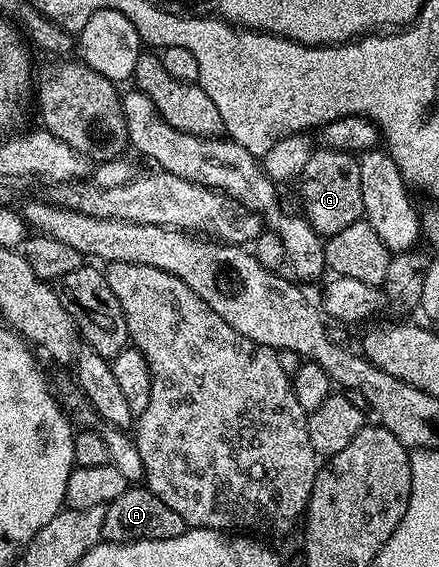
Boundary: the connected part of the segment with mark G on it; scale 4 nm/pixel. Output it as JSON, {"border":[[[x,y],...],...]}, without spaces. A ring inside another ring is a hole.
{"border":[[[335,149],[314,150],[307,161],[301,181],[304,185],[303,215],[312,229],[322,237],[338,234],[344,227],[349,227],[364,216],[359,169],[358,160],[352,154]]]}

